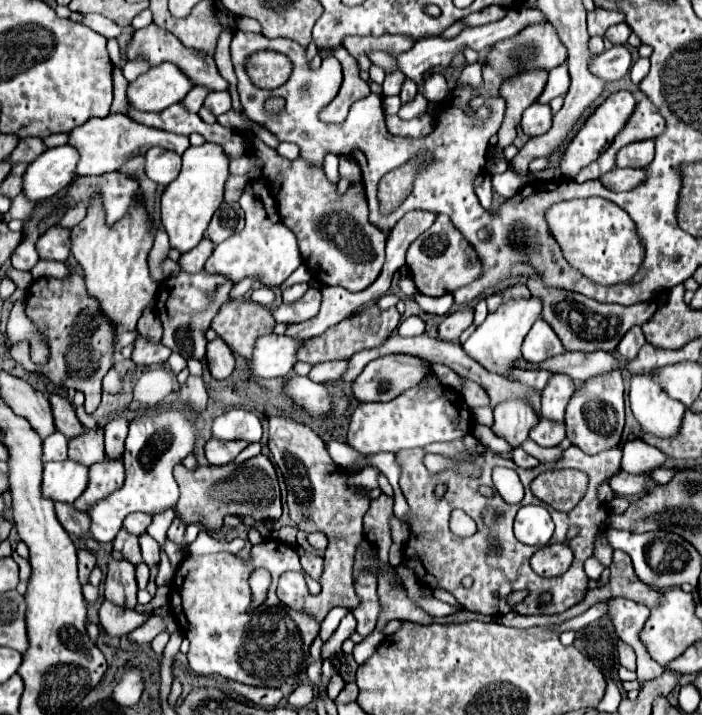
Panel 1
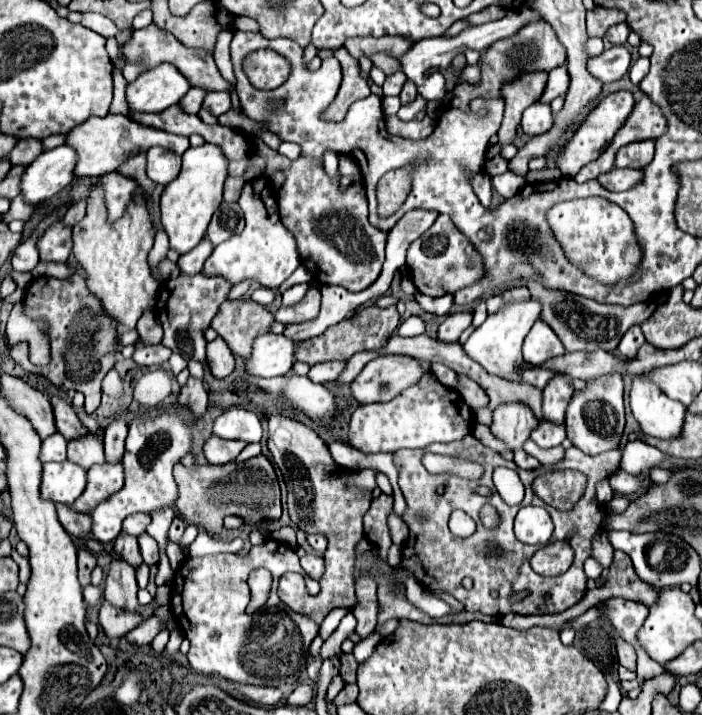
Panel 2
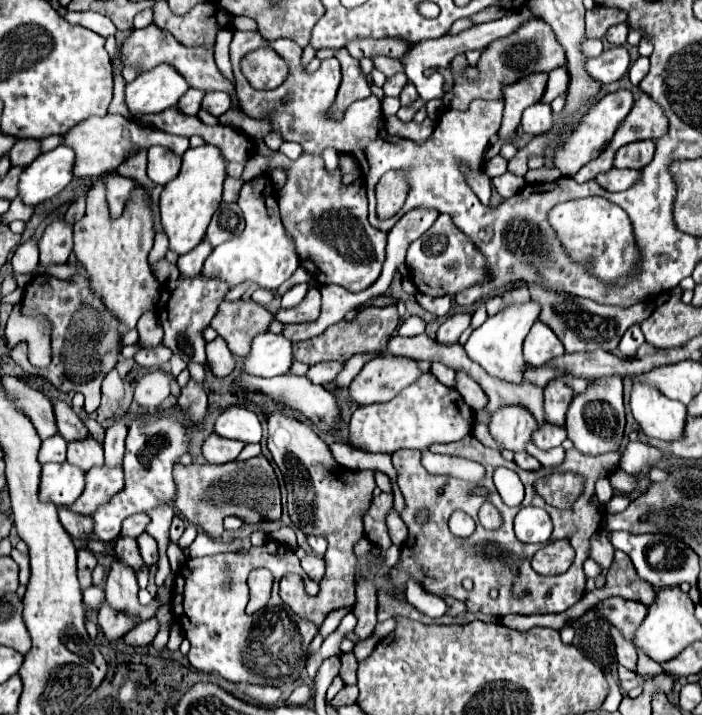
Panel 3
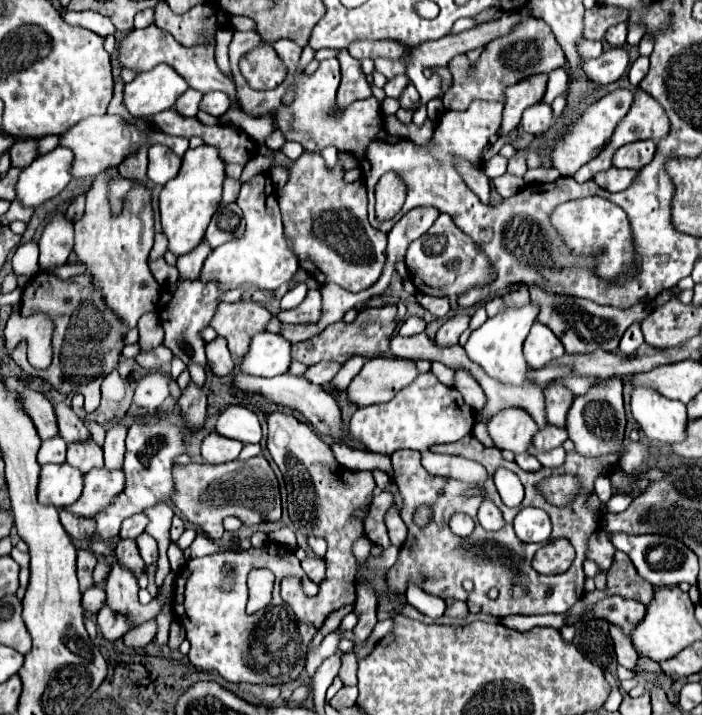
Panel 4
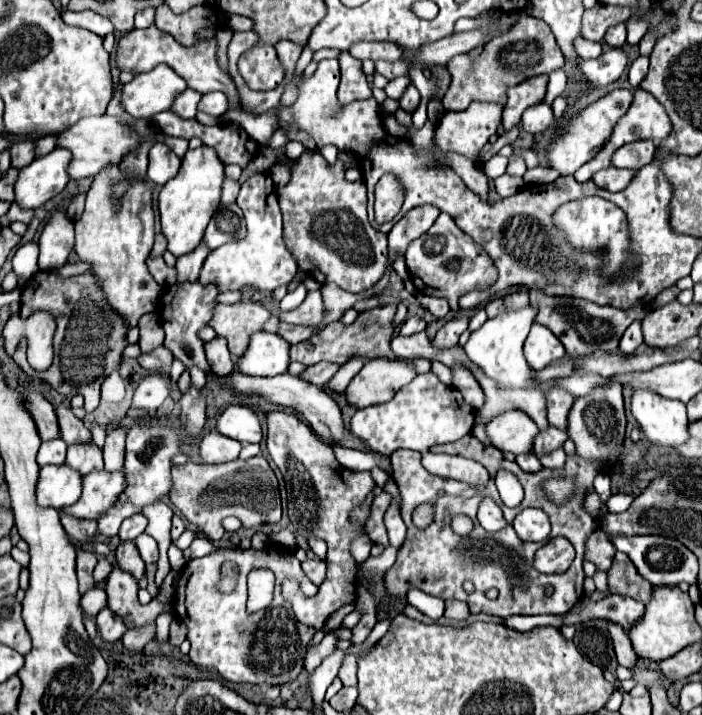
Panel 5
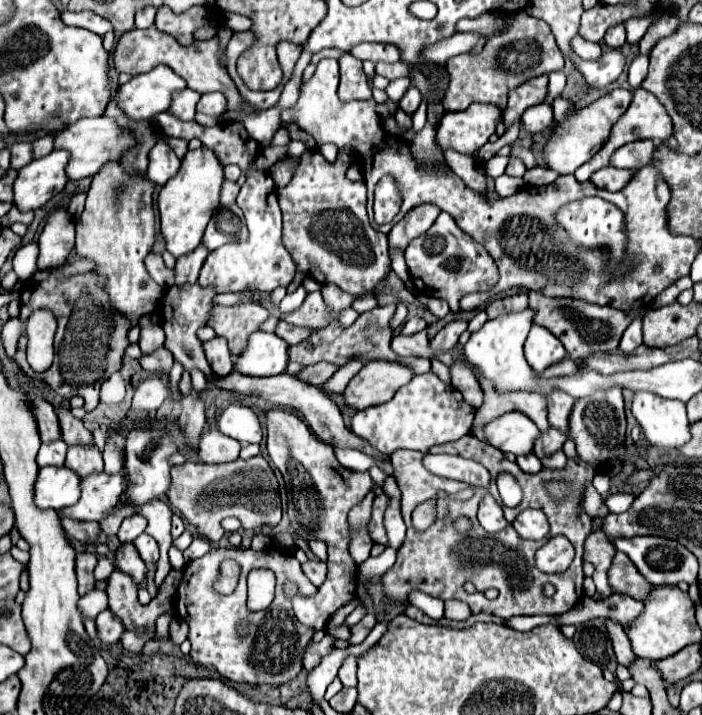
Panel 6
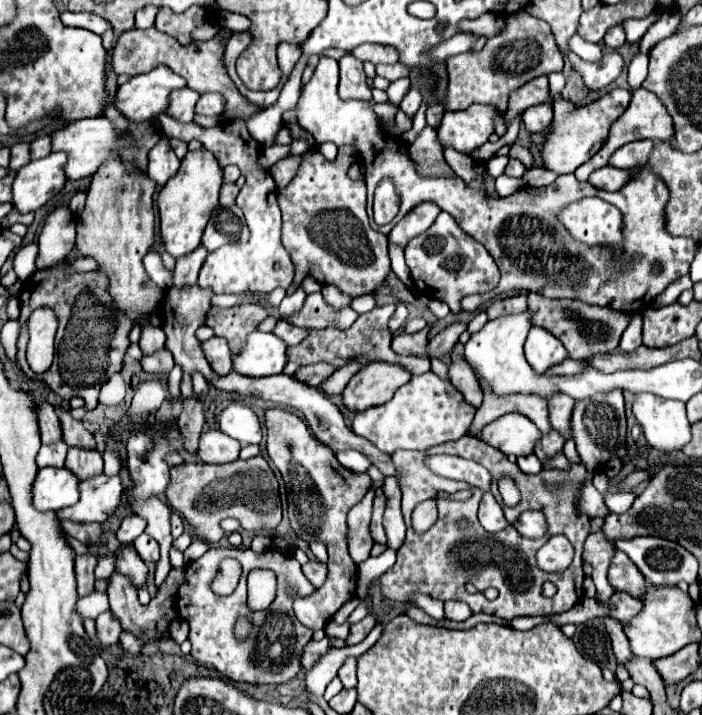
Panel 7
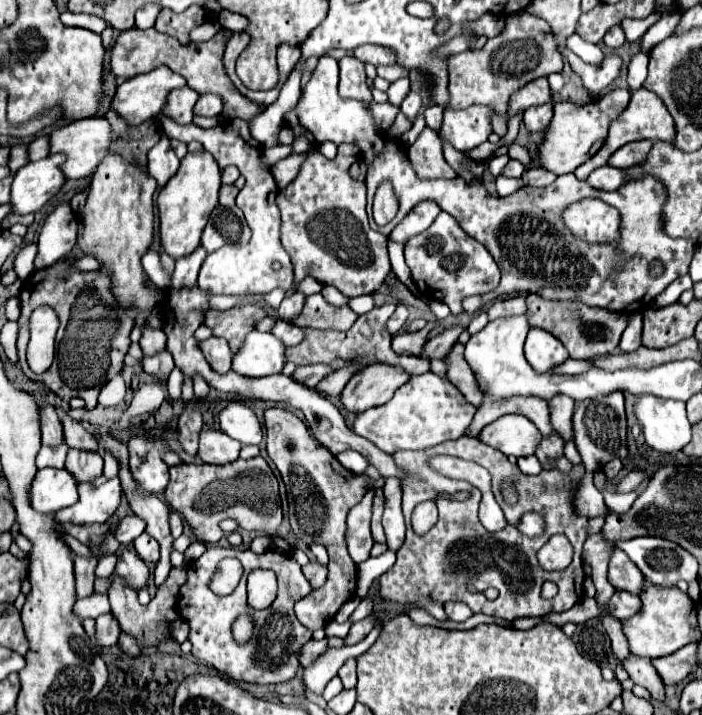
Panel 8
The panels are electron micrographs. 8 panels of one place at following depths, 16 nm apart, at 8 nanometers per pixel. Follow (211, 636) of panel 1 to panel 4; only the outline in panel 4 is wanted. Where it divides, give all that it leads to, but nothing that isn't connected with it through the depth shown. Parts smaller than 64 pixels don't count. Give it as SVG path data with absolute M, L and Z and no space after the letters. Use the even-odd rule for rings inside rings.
M276 542L266 544L264 548L250 548L246 552L216 552L188 560L180 570L180 582L184 582L184 588L178 586L178 590L182 590L180 594L184 594L184 600L182 608L176 612L180 622L186 626L186 638L192 644L188 652L190 662L198 670L216 670L228 682L282 686L296 680L304 670L304 656L308 652L310 640L316 634L316 628L300 622L280 596L280 578L288 578L292 574L300 574L300 580L306 582L308 596L314 596L318 592L318 586L304 574L294 552ZM226 562L234 566L236 574L236 586L232 592L222 592L218 586ZM254 568L272 570L276 576L276 588L274 598L266 610L247 614L247 578L248 572Z

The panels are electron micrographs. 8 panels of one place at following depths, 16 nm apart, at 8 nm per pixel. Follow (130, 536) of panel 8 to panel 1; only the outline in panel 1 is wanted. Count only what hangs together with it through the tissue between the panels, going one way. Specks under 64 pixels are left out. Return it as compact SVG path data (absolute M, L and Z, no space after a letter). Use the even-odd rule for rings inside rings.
M136 512L136 514L132 514L132 516L128 516L126 520L124 520L124 530L126 532L132 532L134 536L140 536L140 534L144 534L146 532L146 528L148 528L148 524L150 524L150 514L142 514L142 512Z

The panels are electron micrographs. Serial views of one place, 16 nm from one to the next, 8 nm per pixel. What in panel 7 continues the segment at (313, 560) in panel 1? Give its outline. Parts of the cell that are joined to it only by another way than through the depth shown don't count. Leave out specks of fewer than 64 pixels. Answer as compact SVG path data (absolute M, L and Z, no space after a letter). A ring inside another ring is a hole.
M308 562L308 564L304 564L302 572L312 582L314 588L320 588L324 584L324 580L326 580L326 566L320 564L320 562Z

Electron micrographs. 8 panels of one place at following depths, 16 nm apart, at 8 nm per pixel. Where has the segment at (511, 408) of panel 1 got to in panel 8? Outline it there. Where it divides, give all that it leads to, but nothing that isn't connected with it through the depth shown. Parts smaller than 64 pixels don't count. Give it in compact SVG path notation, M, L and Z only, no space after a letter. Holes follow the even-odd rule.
M508 414L488 424L478 438L506 456L520 458L536 452L536 444L542 440L542 434L526 416Z

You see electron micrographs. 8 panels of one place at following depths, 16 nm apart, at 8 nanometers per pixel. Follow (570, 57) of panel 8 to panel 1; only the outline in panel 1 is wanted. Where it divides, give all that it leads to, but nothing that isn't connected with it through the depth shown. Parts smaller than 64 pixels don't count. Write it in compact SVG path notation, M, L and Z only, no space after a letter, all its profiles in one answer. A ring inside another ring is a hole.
M612 46L610 50L604 50L600 56L592 58L588 68L604 82L620 80L630 70L630 52L626 50L626 46Z

